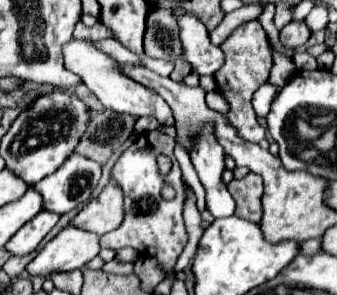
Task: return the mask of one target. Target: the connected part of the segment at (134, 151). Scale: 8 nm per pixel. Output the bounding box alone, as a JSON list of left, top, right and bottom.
[100,132,188,278]

